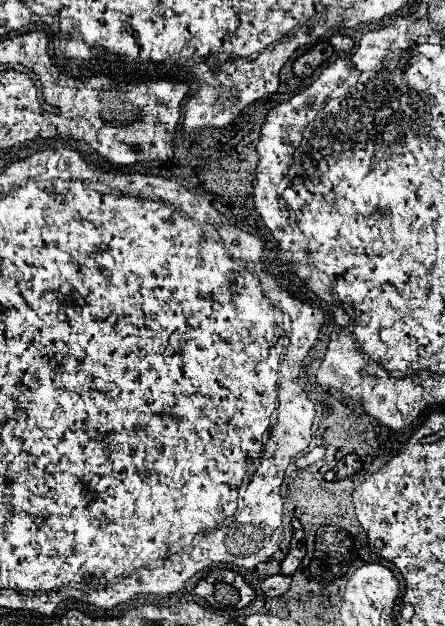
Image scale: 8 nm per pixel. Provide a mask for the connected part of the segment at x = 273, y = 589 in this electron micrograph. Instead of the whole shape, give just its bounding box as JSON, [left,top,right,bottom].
[261,574,291,598]

